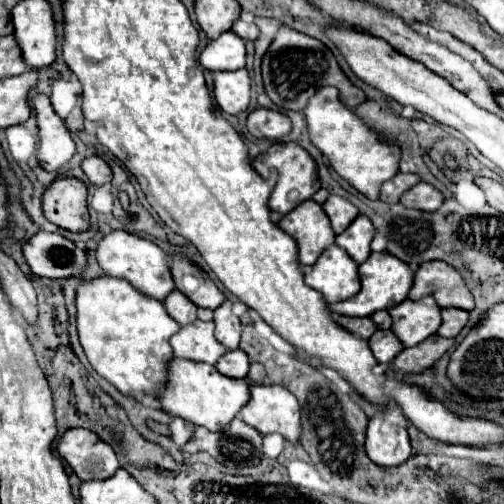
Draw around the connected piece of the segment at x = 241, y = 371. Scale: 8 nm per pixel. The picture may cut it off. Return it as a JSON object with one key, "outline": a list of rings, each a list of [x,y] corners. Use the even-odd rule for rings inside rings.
{"outline":[[[242,350],[226,352],[226,354],[220,356],[220,360],[214,364],[214,368],[216,368],[222,376],[228,376],[228,378],[246,378],[248,366],[250,366],[250,360],[248,360],[248,356],[246,356]]]}

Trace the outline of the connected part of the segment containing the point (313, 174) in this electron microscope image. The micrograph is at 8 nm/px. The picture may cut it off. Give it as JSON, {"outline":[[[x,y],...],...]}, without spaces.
{"outline":[[[278,142],[278,144],[272,144],[264,154],[260,154],[260,156],[256,156],[252,160],[252,168],[262,178],[274,178],[276,180],[276,186],[274,186],[274,190],[270,194],[270,200],[268,200],[268,208],[272,212],[288,214],[292,208],[296,208],[304,200],[308,200],[320,188],[318,168],[316,168],[314,160],[296,142]]]}

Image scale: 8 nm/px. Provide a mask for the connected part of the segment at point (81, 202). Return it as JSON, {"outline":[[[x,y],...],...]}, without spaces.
{"outline":[[[56,178],[42,196],[44,216],[70,232],[86,232],[90,226],[86,208],[86,184],[78,178]]]}

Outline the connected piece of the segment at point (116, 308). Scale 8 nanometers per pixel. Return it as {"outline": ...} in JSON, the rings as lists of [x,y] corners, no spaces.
{"outline":[[[102,274],[80,282],[76,290],[76,326],[90,366],[120,392],[144,390],[154,394],[164,388],[168,380],[166,364],[174,356],[168,340],[180,330],[180,324],[168,316],[160,300],[140,294],[124,278]]]}

